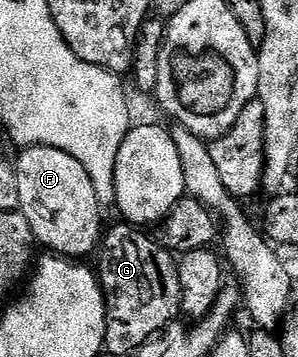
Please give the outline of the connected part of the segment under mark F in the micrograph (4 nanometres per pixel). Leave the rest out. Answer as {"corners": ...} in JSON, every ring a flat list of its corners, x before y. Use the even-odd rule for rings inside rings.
{"corners":[[47,145,21,150,16,160,16,183,20,189,18,209,28,219,34,240,47,245,51,254,67,259,86,259,99,248,104,236,103,206,92,187,88,171,72,155]]}

